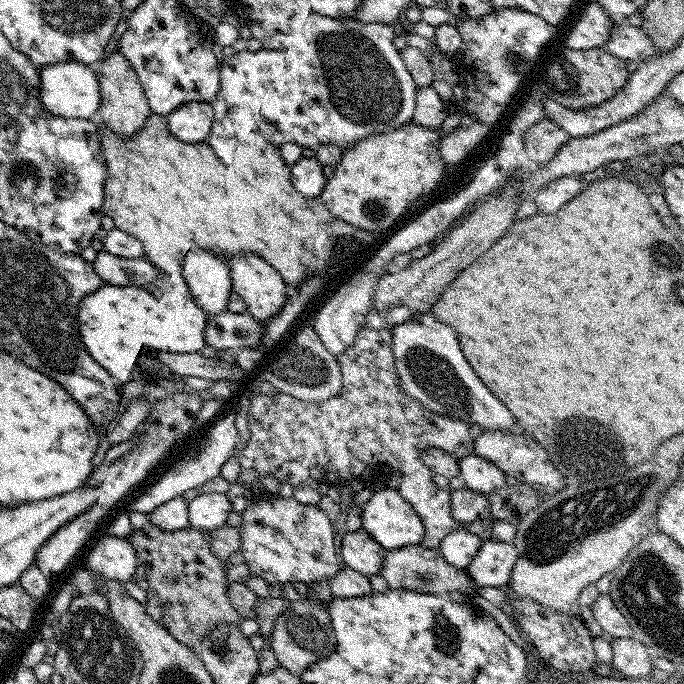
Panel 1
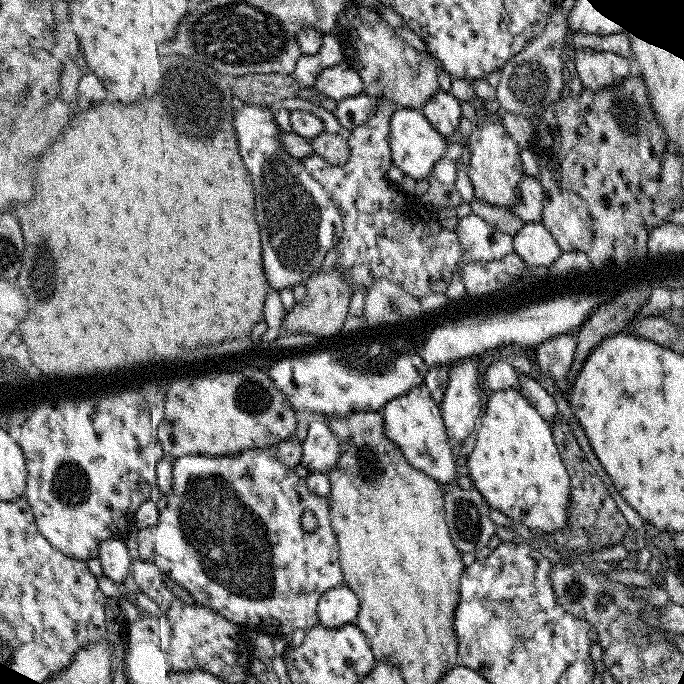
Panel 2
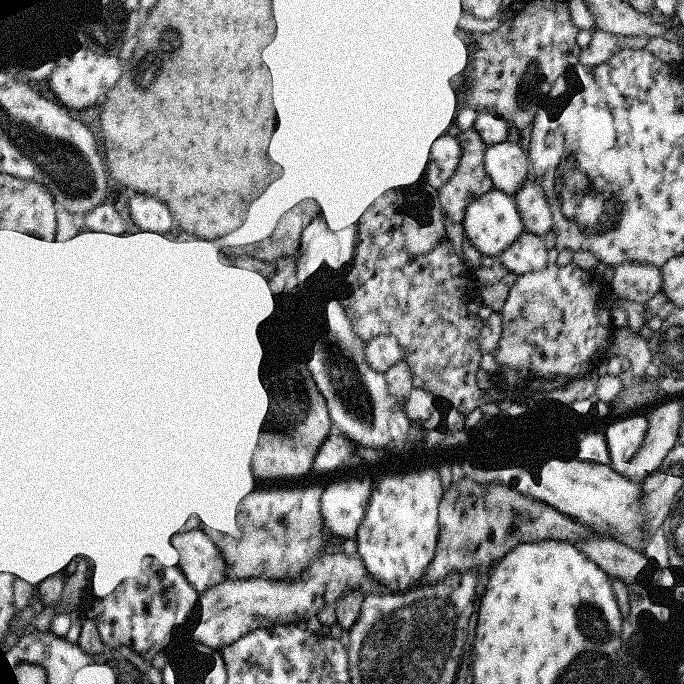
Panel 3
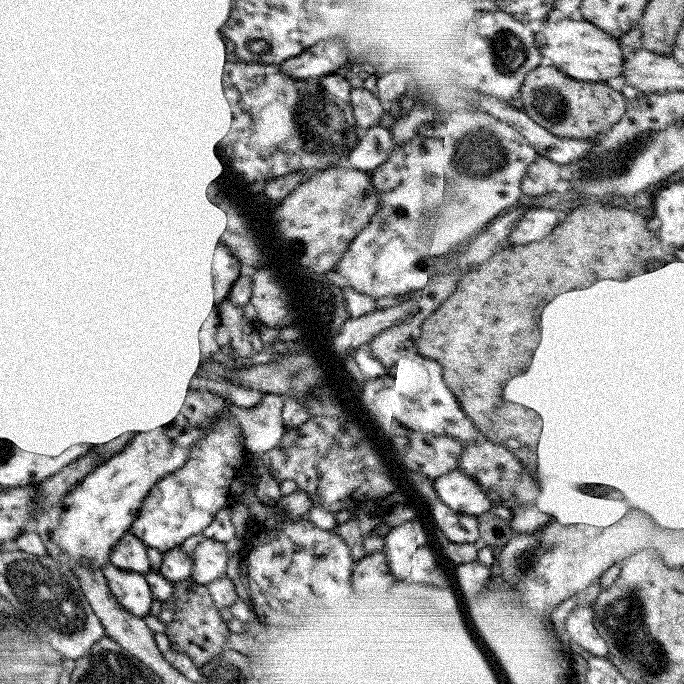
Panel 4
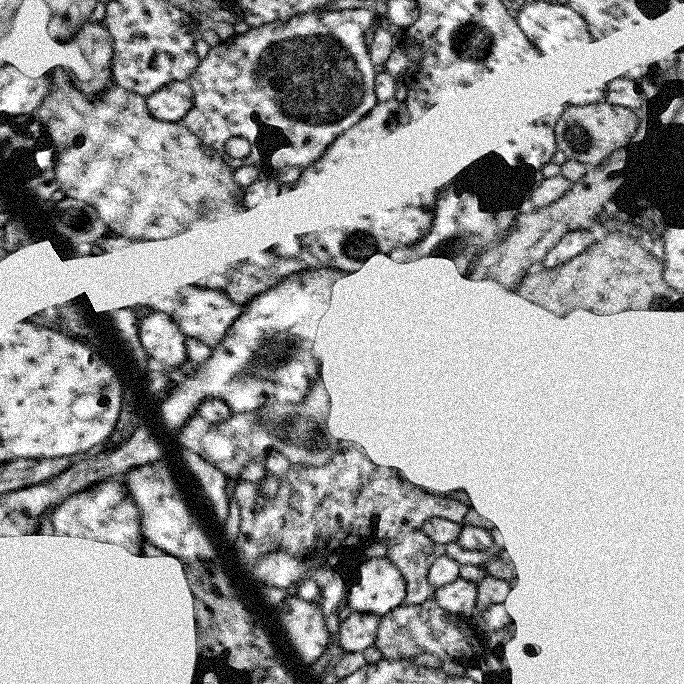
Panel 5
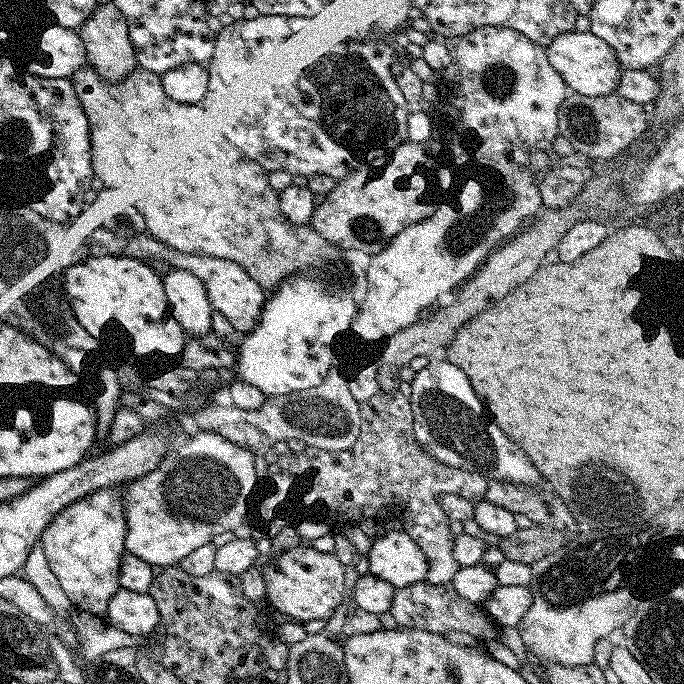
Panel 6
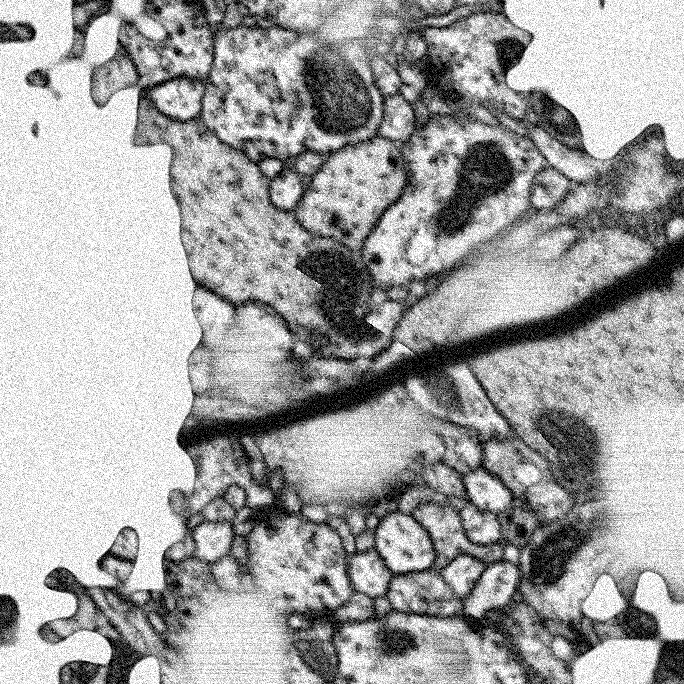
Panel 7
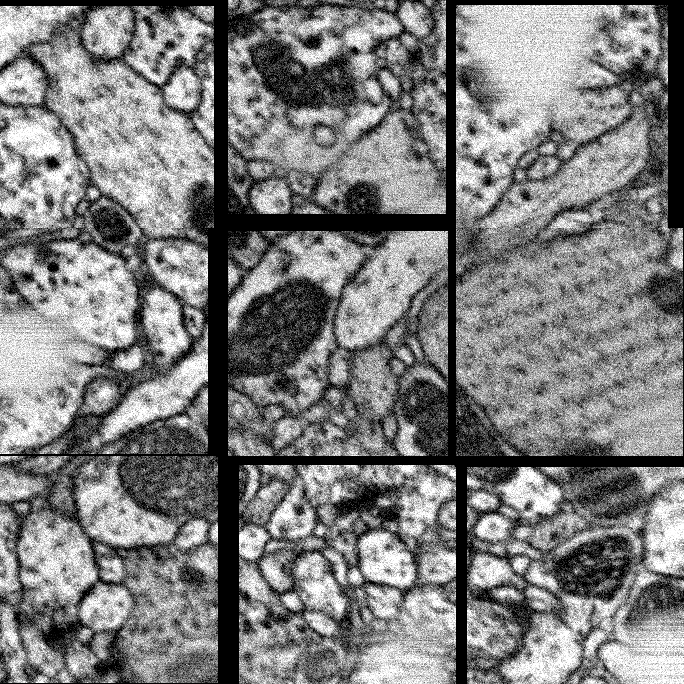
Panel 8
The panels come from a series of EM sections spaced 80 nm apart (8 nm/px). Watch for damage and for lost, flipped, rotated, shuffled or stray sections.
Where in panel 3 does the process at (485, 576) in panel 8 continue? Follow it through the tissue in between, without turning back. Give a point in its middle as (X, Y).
(506, 165)

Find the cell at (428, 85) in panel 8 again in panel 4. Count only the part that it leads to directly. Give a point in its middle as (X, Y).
(484, 51)

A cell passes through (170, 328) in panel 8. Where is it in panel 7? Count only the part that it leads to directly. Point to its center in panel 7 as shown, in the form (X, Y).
(210, 316)

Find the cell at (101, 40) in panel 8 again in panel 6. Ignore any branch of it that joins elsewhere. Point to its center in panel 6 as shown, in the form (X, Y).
(110, 51)

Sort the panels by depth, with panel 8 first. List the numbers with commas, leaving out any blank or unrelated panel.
8, 2, 5, 6, 1, 7, 4, 3

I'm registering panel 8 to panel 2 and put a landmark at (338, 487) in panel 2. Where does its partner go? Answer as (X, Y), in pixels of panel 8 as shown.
(242, 172)

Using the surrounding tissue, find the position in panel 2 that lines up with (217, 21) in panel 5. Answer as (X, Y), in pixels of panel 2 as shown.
(267, 654)

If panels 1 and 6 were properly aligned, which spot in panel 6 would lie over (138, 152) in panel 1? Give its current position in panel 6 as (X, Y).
(126, 112)

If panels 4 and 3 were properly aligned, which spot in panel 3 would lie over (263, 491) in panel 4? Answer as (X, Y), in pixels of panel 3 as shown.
(497, 395)

